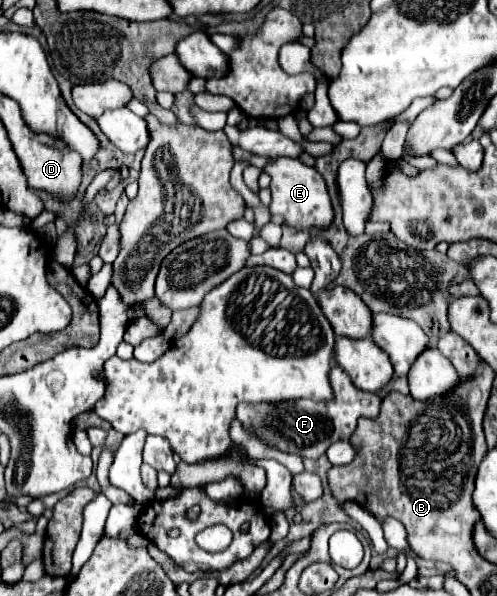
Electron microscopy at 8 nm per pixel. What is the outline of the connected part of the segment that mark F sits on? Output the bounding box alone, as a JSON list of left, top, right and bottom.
[237,366,381,458]

